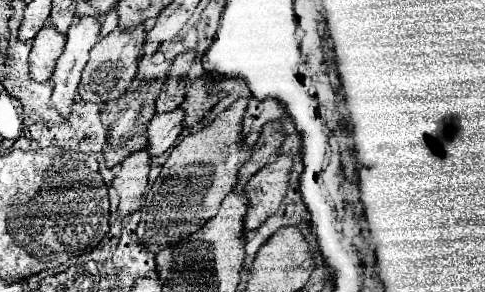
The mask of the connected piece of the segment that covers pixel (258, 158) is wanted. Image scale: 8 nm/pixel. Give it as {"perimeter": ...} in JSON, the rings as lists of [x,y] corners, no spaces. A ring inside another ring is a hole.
{"perimeter":[[[269,122],[263,126],[259,140],[255,142],[253,150],[251,150],[251,158],[243,164],[243,168],[239,170],[239,182],[235,184],[235,190],[243,190],[245,184],[249,182],[249,178],[261,170],[279,150],[283,142],[283,132],[281,132],[281,124],[279,122]]]}

